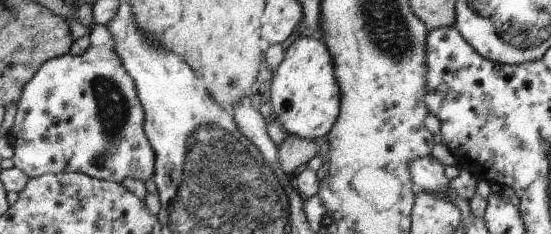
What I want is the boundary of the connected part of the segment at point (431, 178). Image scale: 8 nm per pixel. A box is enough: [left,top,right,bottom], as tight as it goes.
[411,156,448,195]

